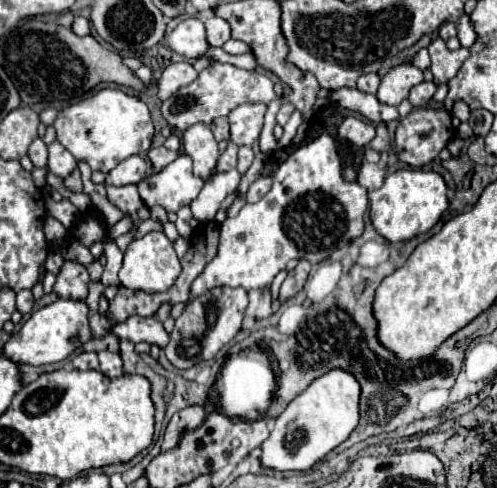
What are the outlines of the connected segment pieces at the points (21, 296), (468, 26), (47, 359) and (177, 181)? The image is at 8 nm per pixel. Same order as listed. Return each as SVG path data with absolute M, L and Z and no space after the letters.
M22 290L18 292L16 296L16 310L20 310L22 314L28 314L34 306L34 298L32 298L32 292L30 290Z
M464 12L458 20L456 20L456 28L458 28L458 40L464 48L470 48L474 42L476 42L476 32L474 32L474 26L472 26L472 20L470 16Z
M58 298L56 302L34 312L24 322L20 332L4 344L4 354L18 364L34 364L34 366L66 360L76 348L80 348L84 342L90 340L88 314L90 314L90 308L84 300Z
M180 154L170 162L162 172L152 174L140 186L140 196L146 206L160 204L166 212L176 212L182 206L188 206L202 190L204 180L194 176L192 158Z

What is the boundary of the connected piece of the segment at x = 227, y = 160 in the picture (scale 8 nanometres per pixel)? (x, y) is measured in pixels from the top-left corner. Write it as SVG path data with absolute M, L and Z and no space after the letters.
M228 142L228 148L220 154L220 158L218 158L218 172L224 172L224 170L232 170L232 168L236 168L236 162L238 162L238 158L236 158L236 154L238 154L238 144L234 144L234 142Z

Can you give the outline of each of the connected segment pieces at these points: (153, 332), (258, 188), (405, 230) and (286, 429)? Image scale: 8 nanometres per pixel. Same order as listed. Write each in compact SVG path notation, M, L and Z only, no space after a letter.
M128 316L124 322L116 322L110 332L114 332L120 340L130 340L134 344L138 342L148 342L148 344L158 344L160 348L166 346L168 342L168 332L162 328L162 324L150 316Z
M260 176L260 178L250 186L250 190L248 190L248 194L246 194L246 200L248 200L248 202L258 202L258 200L270 190L270 186L272 186L272 178L270 178L270 176Z
M402 168L386 176L384 184L368 194L370 198L370 220L378 234L388 242L404 242L416 234L428 232L448 208L444 178L436 172L424 172L414 168Z
M342 368L318 376L302 394L298 394L288 408L276 418L274 430L262 444L262 464L274 470L308 470L322 460L330 450L342 444L360 420L362 388L356 376Z

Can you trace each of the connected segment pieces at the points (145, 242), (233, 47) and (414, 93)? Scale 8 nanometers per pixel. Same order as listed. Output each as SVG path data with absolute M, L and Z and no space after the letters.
M148 232L142 238L130 242L124 252L124 264L120 268L120 282L132 290L144 292L164 292L168 290L180 274L180 260L174 252L174 246L166 246L164 232Z
M230 38L224 46L222 46L228 54L250 54L252 50L248 48L248 44L244 44L244 42L240 42L240 40L234 40L234 38Z
M420 82L418 86L414 86L414 88L410 90L410 96L408 96L410 104L416 106L416 108L426 106L426 104L432 100L436 88L438 88L438 86L436 86L434 82Z

